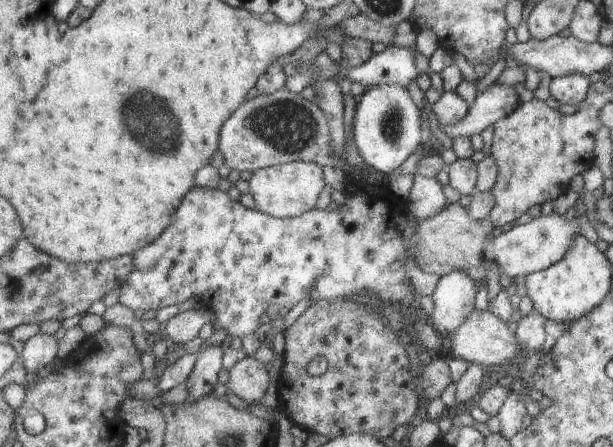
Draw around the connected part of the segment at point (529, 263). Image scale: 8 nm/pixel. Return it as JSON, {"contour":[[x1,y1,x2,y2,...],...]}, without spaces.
{"contour":[[554,211,548,215,542,214,526,224,512,225,503,230,494,240,494,256,500,270,510,278,537,273,561,261,579,231,577,218,567,219,565,214]]}

